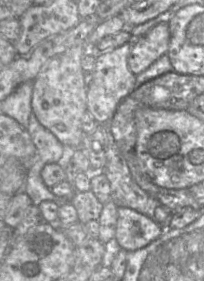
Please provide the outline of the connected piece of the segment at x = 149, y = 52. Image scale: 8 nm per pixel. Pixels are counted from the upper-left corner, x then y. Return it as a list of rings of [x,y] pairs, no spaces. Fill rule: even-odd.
[[[167,22],[151,28],[146,34],[133,39],[128,57],[130,70],[138,75],[145,71],[158,58],[167,54],[170,29]]]

